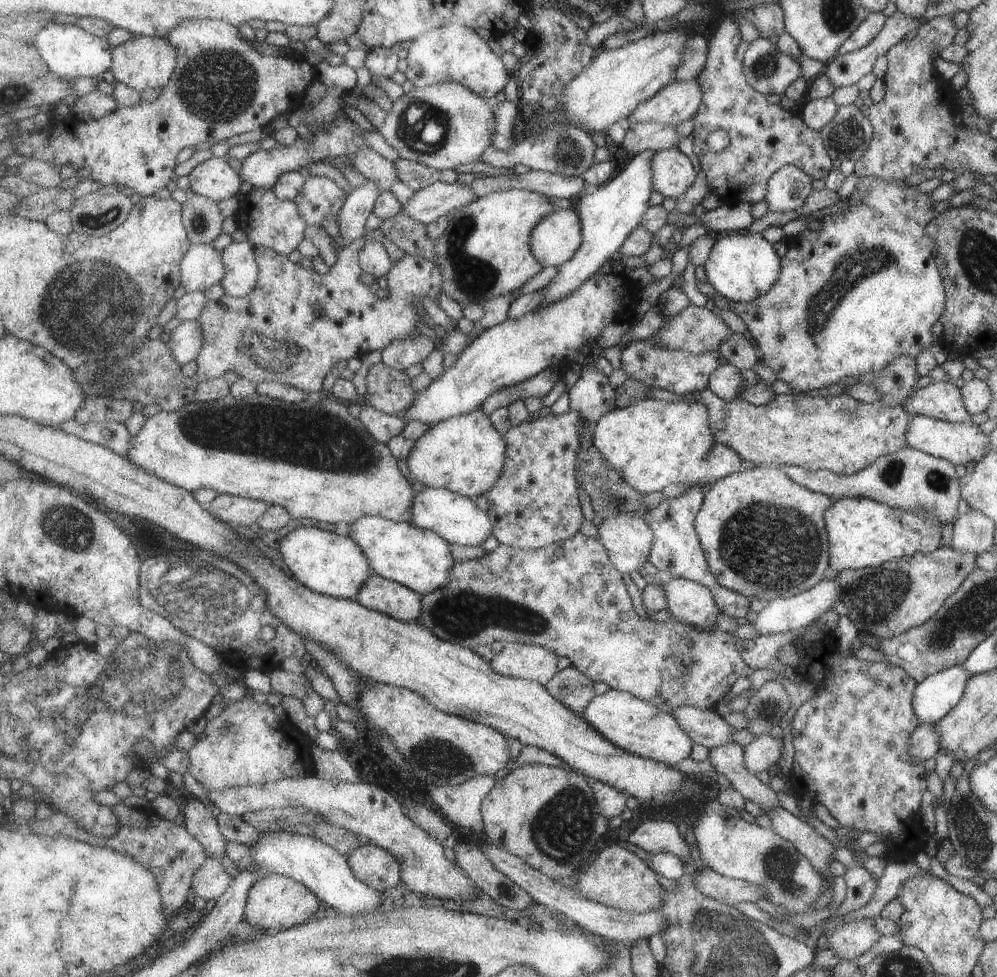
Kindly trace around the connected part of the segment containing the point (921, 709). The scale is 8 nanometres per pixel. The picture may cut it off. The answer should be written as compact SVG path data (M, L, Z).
M961 665L926 676L913 692L913 711L918 722L937 722L959 702L969 677L970 674Z

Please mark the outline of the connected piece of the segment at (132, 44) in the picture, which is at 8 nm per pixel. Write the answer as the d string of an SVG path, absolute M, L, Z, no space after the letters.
M135 35L130 41L114 48L114 63L111 70L115 80L137 91L164 89L174 75L178 63L178 48L168 37Z

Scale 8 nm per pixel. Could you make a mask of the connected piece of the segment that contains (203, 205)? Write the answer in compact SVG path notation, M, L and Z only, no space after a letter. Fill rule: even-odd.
M195 194L183 206L183 222L193 245L213 242L223 232L225 216L216 200Z

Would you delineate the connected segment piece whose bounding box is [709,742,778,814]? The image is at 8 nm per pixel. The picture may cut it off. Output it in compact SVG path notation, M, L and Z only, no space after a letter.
M733 742L710 750L709 757L712 758L716 769L726 776L745 800L761 805L767 814L778 806L777 793L770 789L762 778L750 773L745 764L745 751L743 746Z

